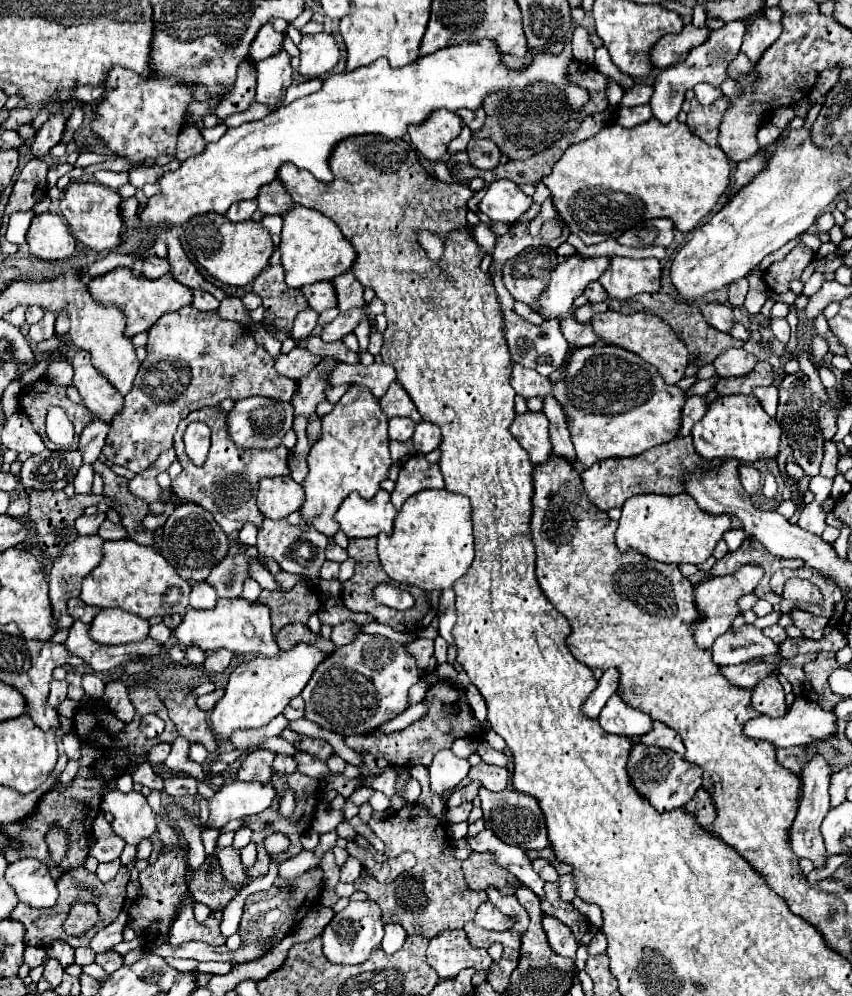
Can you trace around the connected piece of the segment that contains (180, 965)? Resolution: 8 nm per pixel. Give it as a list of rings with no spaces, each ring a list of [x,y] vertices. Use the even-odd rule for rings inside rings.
[[[172,957],[166,958],[169,965],[172,965],[179,972],[186,972],[189,970],[197,969],[199,962],[192,959],[176,959]]]

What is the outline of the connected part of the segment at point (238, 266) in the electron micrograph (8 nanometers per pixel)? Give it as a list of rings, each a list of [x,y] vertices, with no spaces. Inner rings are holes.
[[[198,215],[188,221],[184,227],[186,241],[194,259],[220,283],[244,287],[256,279],[256,275],[268,265],[270,255],[274,253],[272,235],[256,221],[232,223],[224,215]]]

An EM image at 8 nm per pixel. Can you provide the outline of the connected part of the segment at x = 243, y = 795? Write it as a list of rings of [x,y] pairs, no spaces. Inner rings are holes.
[[[232,781],[230,785],[216,789],[216,793],[208,799],[210,817],[206,823],[210,829],[220,829],[232,819],[262,813],[274,797],[276,789],[272,789],[270,781],[264,785]]]

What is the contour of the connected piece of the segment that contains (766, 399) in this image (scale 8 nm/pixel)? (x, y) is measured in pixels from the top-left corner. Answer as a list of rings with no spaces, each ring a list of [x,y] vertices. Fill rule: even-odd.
[[[758,387],[754,391],[754,395],[758,397],[758,401],[762,403],[764,411],[770,415],[770,417],[776,417],[776,407],[778,407],[778,389],[776,387]]]

